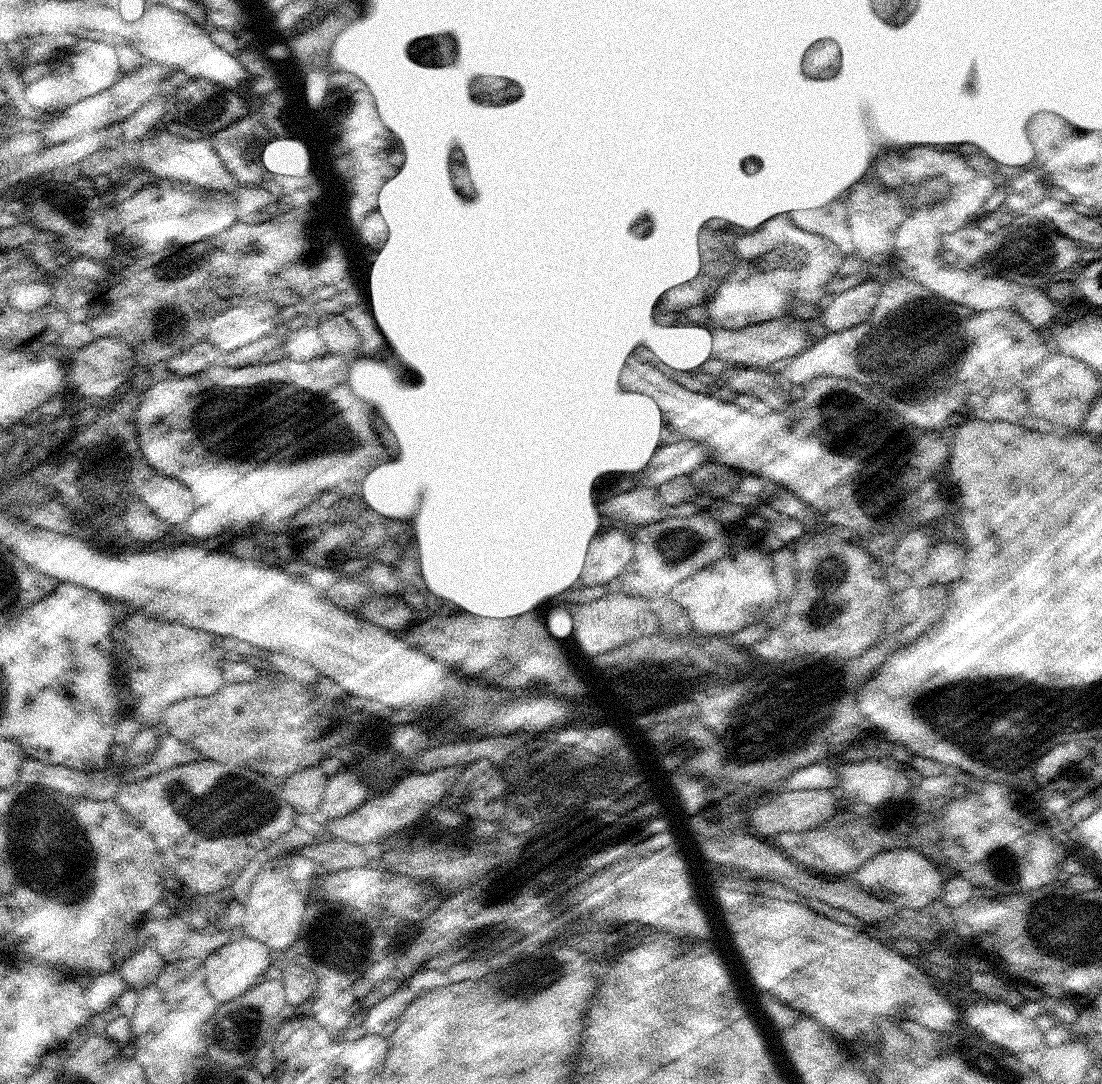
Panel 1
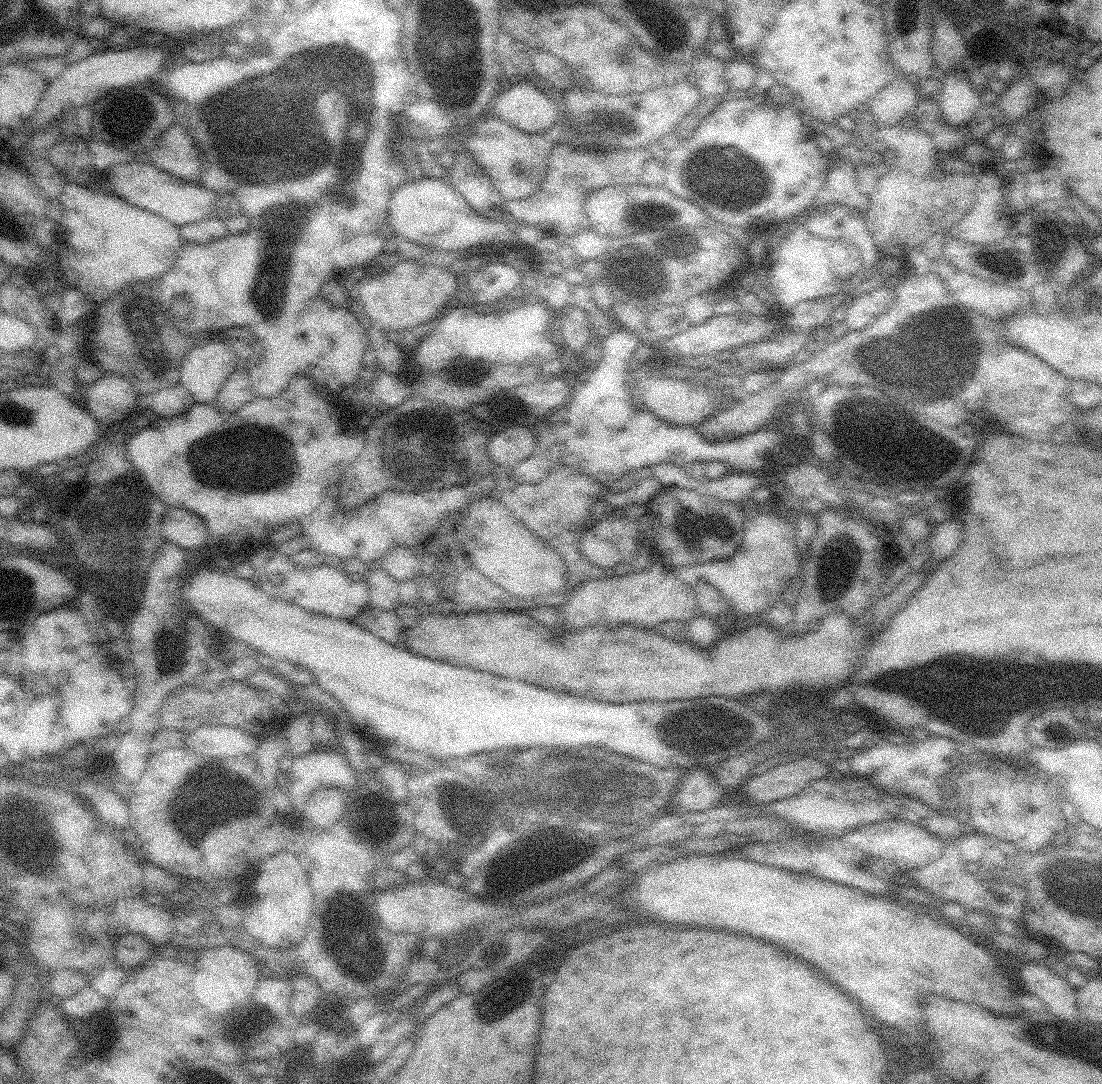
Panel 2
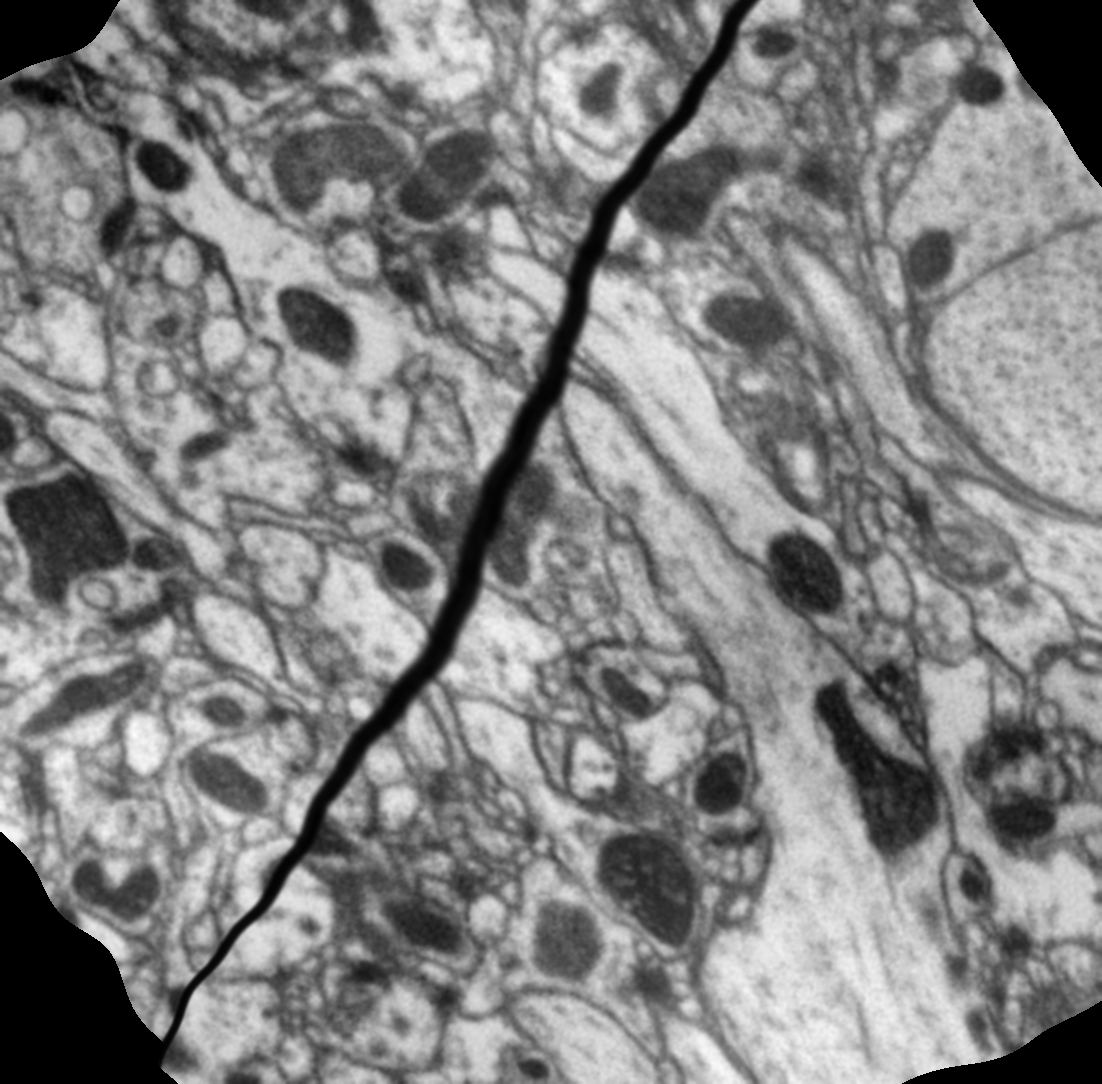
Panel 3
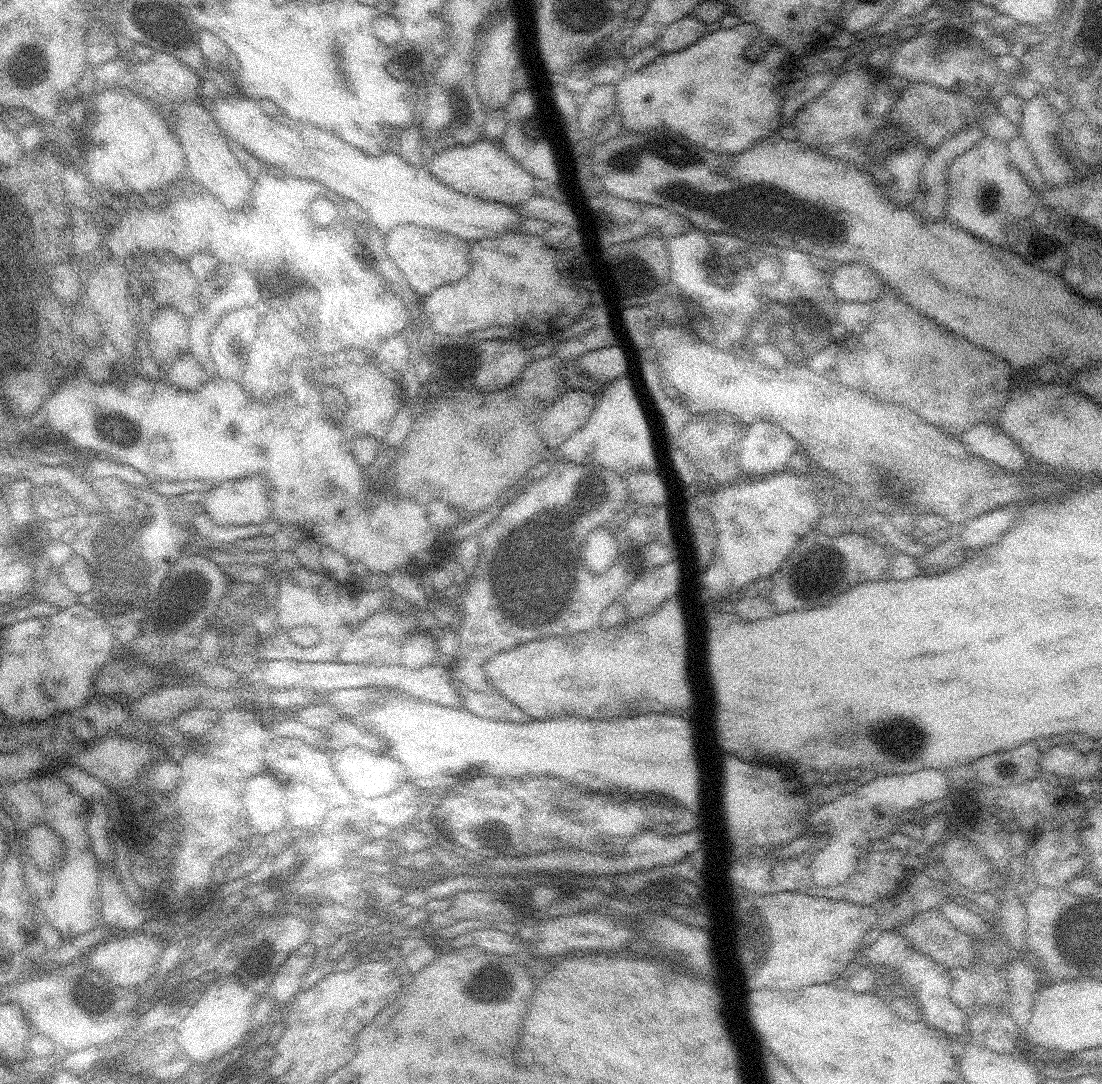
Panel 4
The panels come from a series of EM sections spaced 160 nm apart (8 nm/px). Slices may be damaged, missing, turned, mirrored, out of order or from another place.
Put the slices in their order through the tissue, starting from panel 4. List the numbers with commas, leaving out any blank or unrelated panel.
4, 3, 2, 1

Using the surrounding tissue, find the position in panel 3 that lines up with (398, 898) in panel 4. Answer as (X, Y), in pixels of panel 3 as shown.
(800, 202)

